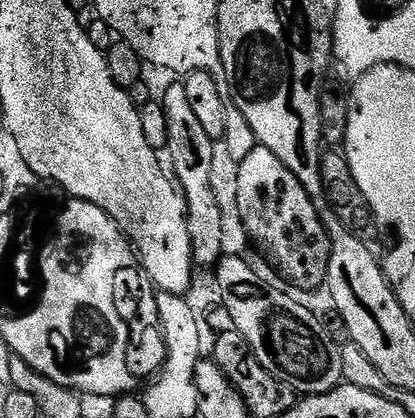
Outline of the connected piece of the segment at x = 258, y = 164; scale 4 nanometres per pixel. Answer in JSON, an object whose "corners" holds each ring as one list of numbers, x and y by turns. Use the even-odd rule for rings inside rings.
{"corners":[[259,146,246,154,237,168,240,169,236,172,236,208,249,238,294,287,323,289,328,278,332,243,302,182,298,182,270,150]]}

